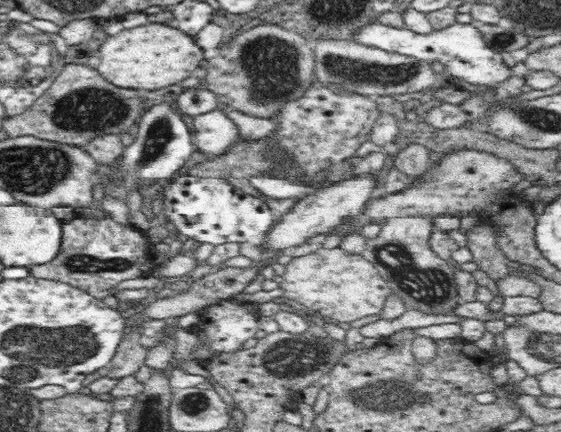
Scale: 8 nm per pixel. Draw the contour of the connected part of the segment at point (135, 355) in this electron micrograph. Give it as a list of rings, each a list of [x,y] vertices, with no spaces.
[[[135,334],[124,335],[118,345],[116,354],[110,362],[110,378],[120,379],[135,374],[138,368],[145,364],[147,350],[141,343],[141,338]]]

